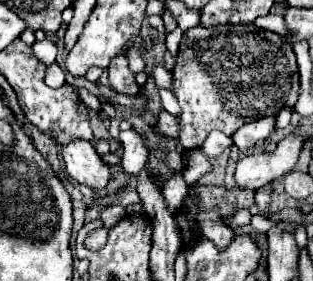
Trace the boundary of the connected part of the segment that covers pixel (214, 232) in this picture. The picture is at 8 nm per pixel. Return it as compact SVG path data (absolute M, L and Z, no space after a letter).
M216 209L200 211L198 213L198 225L200 225L202 237L216 243L218 251L224 251L224 247L228 247L228 243L232 243L232 239L234 239L234 231L222 223L220 213Z

